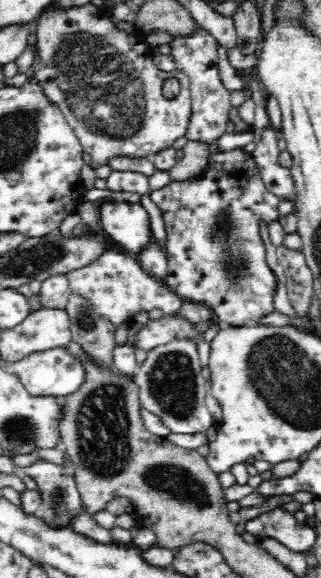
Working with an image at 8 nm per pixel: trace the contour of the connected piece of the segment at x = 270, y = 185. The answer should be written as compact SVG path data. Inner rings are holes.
M269 125L263 129L261 138L253 150L262 182L266 189L282 200L292 202L292 213L297 216L295 207L296 188L290 168L282 167L279 163L280 149L277 146L277 137L274 129Z

